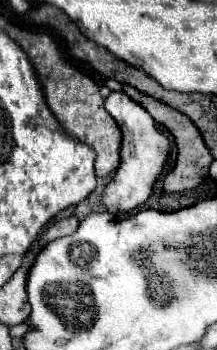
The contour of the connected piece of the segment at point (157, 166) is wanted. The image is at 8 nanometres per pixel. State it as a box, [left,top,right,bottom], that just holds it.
[102,92,170,214]

